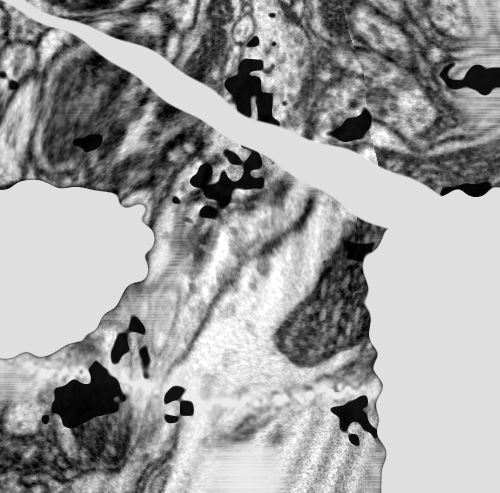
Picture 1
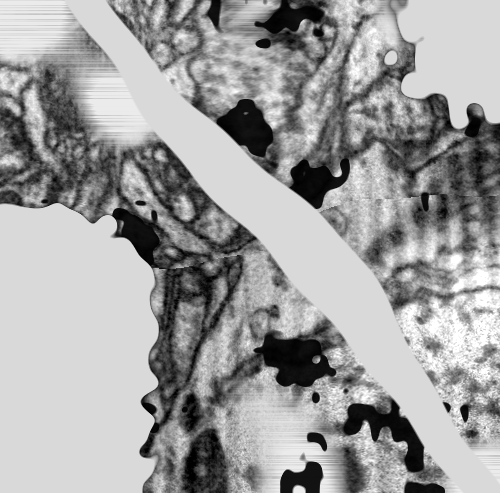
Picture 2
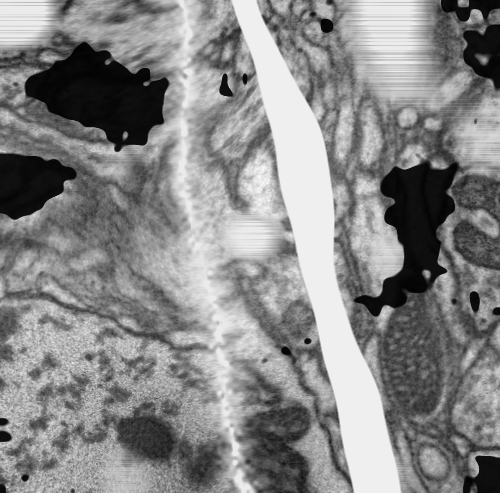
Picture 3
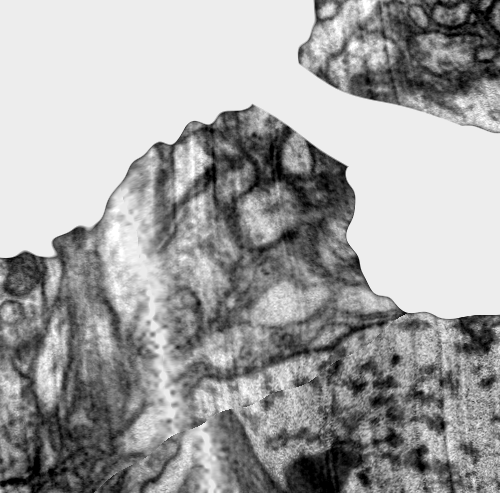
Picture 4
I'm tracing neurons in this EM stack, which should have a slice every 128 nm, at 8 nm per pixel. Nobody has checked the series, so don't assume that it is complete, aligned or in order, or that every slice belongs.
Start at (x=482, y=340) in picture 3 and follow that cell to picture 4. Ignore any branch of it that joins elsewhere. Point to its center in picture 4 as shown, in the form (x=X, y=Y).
(x=48, y=456)

